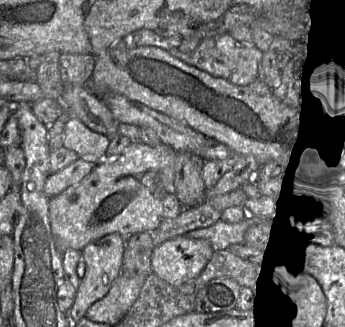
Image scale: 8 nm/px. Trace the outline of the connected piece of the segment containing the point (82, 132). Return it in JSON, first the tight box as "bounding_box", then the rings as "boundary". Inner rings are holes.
{"bounding_box":[62,118,110,164],"boundary":[[[70,118],[65,124],[62,147],[73,150],[79,157],[85,160],[95,164],[105,160],[109,143],[110,139],[108,136],[92,131],[76,118]]]}

